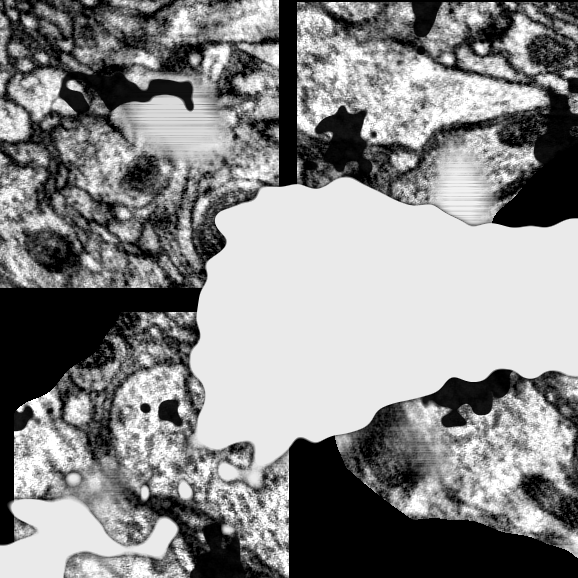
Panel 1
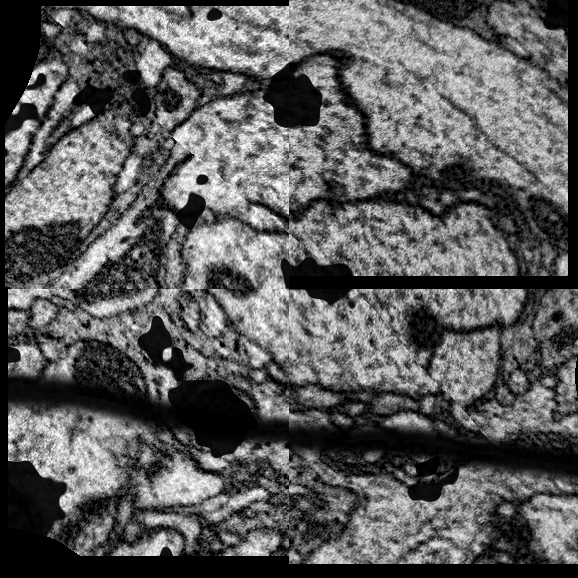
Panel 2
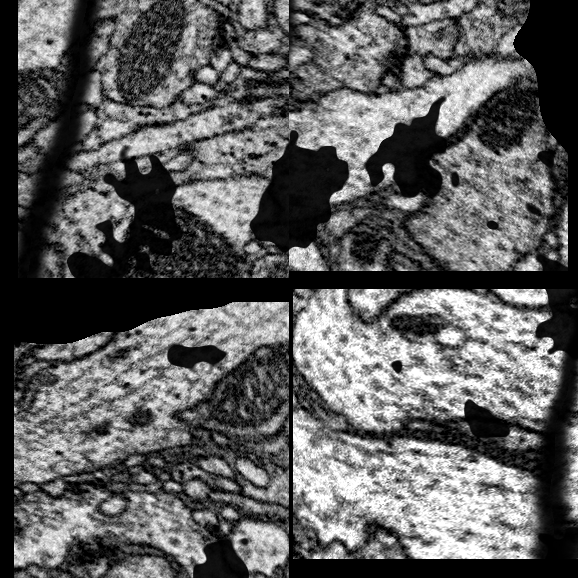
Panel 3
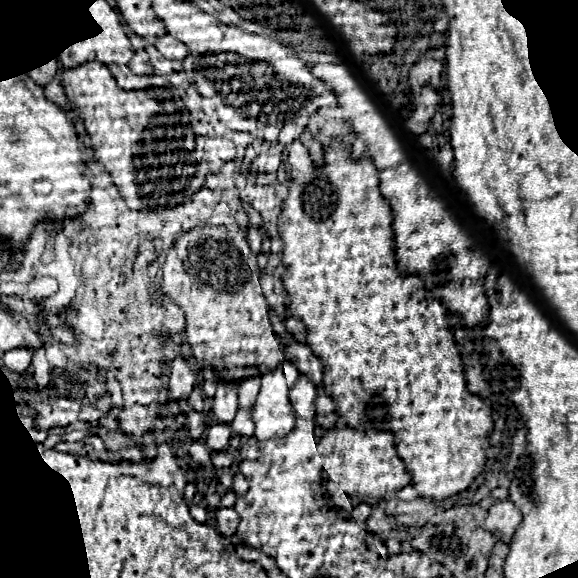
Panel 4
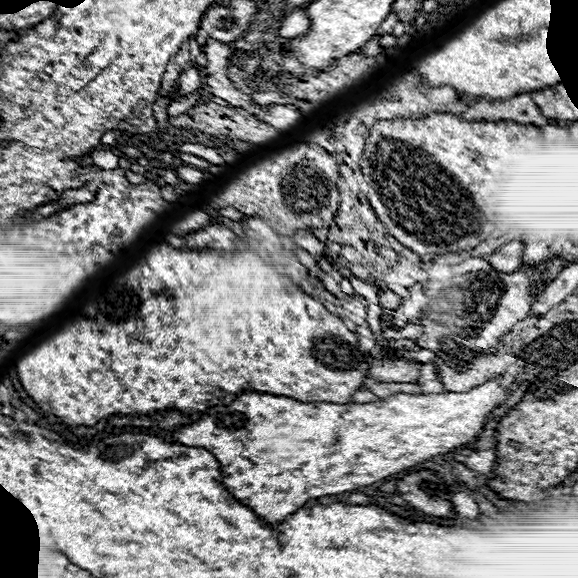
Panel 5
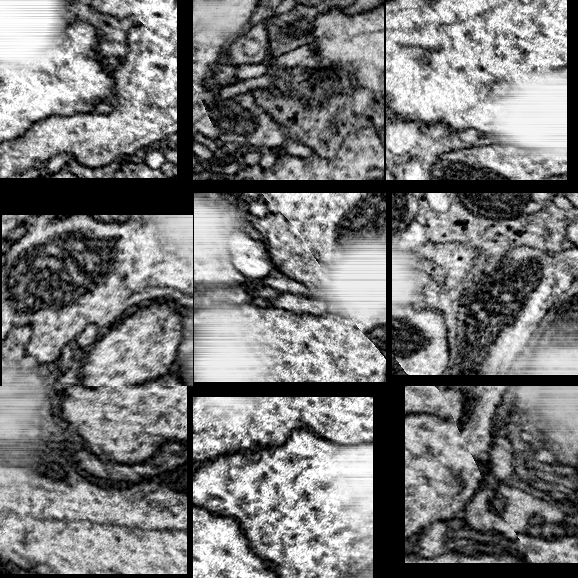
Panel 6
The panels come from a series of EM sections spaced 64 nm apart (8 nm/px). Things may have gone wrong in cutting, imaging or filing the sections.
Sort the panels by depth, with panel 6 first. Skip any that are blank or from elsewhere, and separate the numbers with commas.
6, 2, 4, 5, 1, 3

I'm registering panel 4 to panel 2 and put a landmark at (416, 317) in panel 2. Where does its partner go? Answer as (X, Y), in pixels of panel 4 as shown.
(382, 395)

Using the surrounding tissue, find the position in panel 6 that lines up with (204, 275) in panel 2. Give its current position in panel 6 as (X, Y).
(417, 343)

